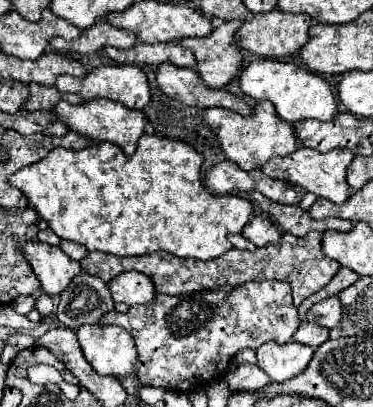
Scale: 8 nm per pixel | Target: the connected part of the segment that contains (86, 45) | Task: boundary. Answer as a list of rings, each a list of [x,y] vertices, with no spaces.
[[[98,22],[92,28],[84,30],[80,38],[76,40],[64,40],[64,38],[52,38],[50,46],[60,54],[96,54],[104,46],[118,46],[118,48],[130,48],[138,42],[138,38],[128,30],[118,30],[110,26],[108,22]]]

